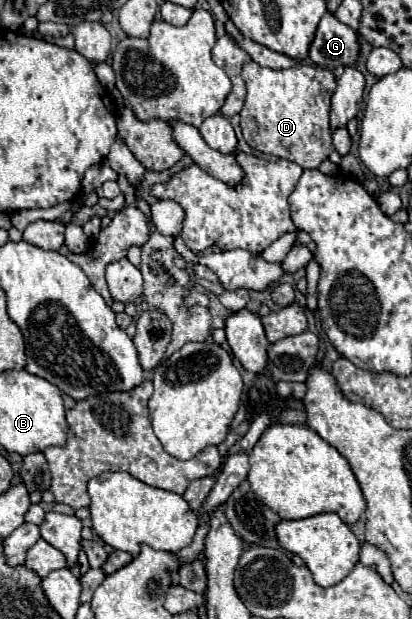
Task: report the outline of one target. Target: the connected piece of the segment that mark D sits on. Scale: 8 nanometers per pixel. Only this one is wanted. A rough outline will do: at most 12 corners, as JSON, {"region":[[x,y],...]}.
{"region":[[242,67],[244,141],[318,169],[332,149],[330,69]]}

